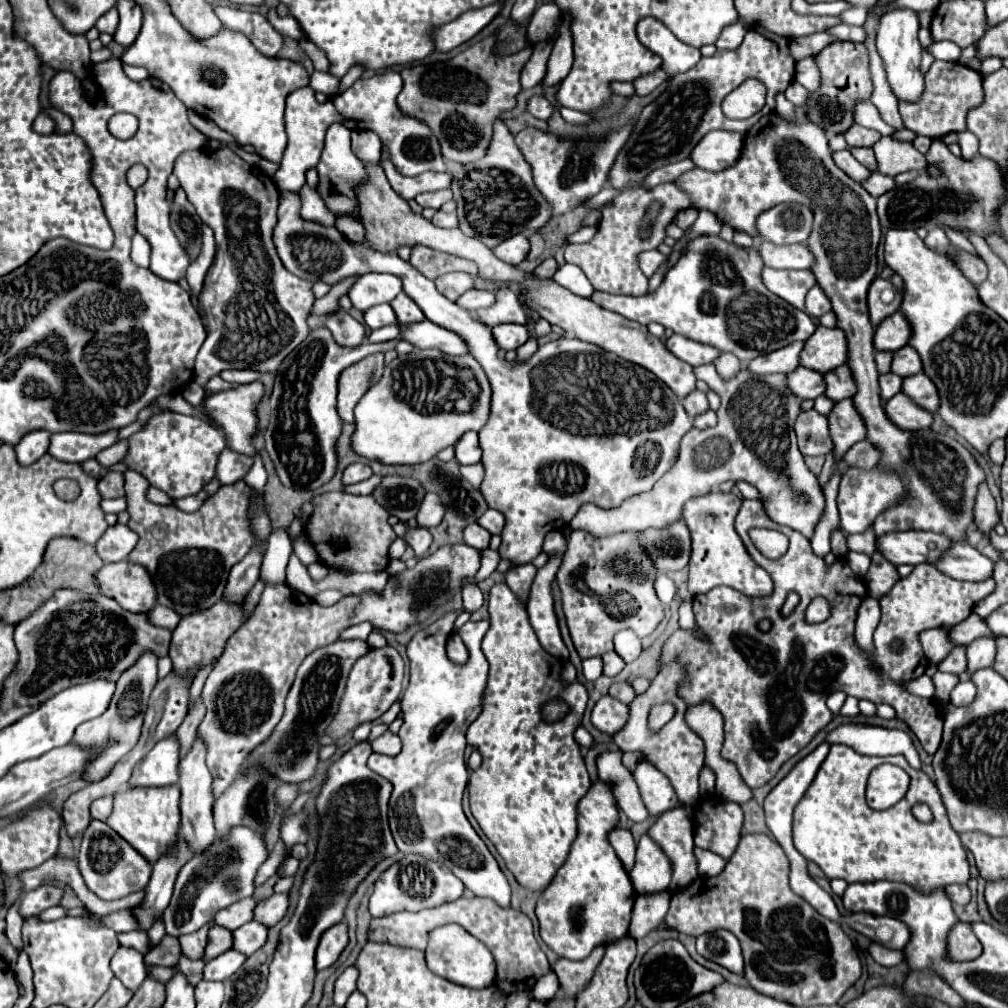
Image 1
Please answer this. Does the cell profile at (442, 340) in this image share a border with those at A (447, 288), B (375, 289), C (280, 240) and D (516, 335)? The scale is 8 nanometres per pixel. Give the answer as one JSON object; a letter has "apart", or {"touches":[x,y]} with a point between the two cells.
{"A":"apart","B":"apart","C":{"touches":[450,331]},"D":"apart"}

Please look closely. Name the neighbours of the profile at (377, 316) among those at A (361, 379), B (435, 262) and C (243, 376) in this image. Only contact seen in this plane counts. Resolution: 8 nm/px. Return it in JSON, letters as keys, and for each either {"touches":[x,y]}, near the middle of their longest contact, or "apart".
{"A":"apart","B":"apart","C":"apart"}

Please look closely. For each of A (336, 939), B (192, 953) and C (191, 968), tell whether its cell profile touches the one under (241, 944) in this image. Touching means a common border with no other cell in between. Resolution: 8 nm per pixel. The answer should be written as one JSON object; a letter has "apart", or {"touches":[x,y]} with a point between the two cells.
{"A":"apart","B":"apart","C":"apart"}

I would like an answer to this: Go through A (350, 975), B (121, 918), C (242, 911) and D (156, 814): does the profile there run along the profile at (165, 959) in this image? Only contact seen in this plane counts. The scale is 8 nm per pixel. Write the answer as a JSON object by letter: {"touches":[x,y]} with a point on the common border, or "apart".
{"A":"apart","B":"apart","C":"apart","D":"apart"}

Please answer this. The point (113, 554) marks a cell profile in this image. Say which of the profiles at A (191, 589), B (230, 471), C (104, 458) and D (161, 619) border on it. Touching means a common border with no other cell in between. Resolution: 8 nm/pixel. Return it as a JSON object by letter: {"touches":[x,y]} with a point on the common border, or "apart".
{"A":{"touches":[136,542]},"B":"apart","C":"apart","D":"apart"}

